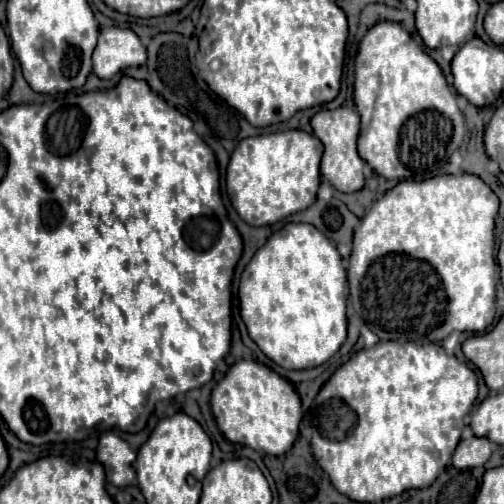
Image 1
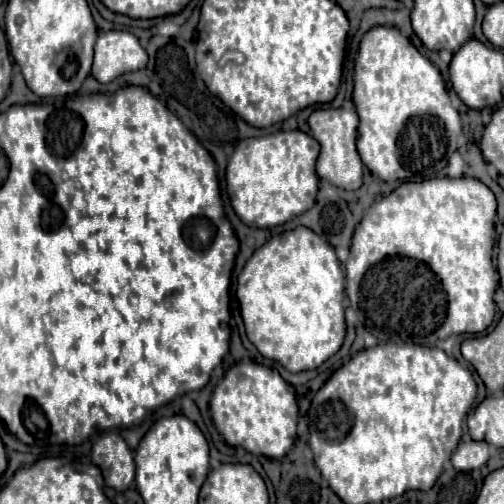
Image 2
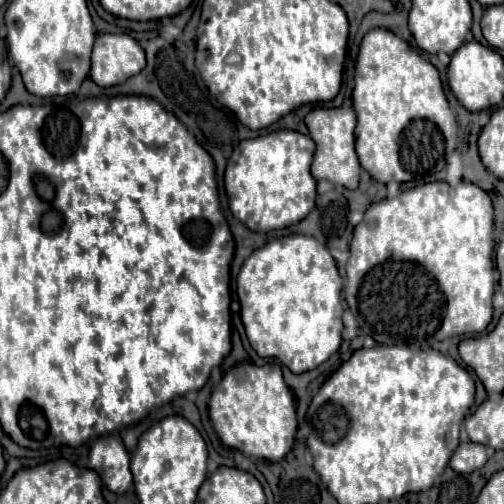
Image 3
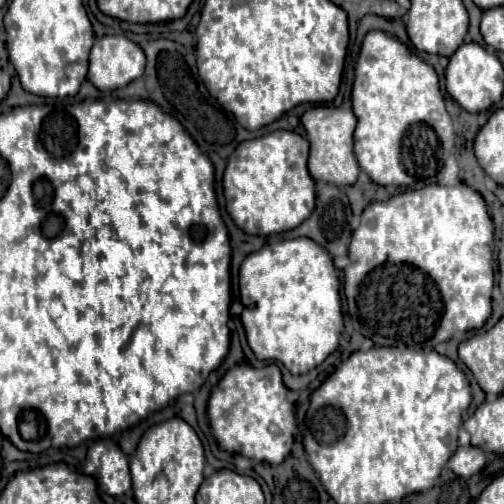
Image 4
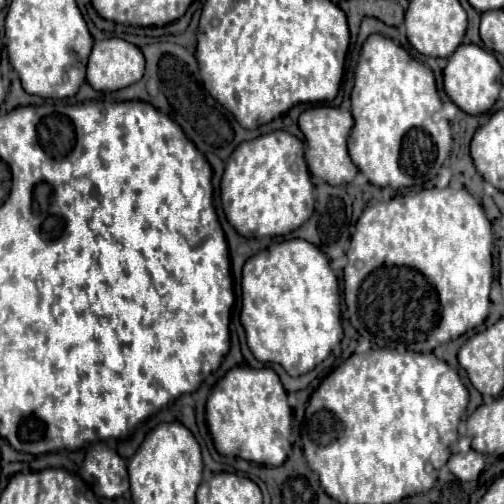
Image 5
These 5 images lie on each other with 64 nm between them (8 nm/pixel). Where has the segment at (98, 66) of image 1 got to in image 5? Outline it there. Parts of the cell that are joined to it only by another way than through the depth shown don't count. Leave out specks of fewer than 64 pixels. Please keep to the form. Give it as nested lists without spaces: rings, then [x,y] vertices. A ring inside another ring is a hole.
[[[108,38],[94,44],[88,64],[86,80],[98,92],[116,92],[138,82],[144,74],[142,52],[120,38]]]

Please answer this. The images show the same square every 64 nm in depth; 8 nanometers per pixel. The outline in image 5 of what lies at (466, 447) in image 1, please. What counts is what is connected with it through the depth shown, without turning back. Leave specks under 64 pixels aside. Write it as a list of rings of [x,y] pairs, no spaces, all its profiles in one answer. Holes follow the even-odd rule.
[[[476,450],[458,452],[448,460],[448,468],[458,480],[470,482],[470,480],[476,480],[484,470],[484,456]]]

